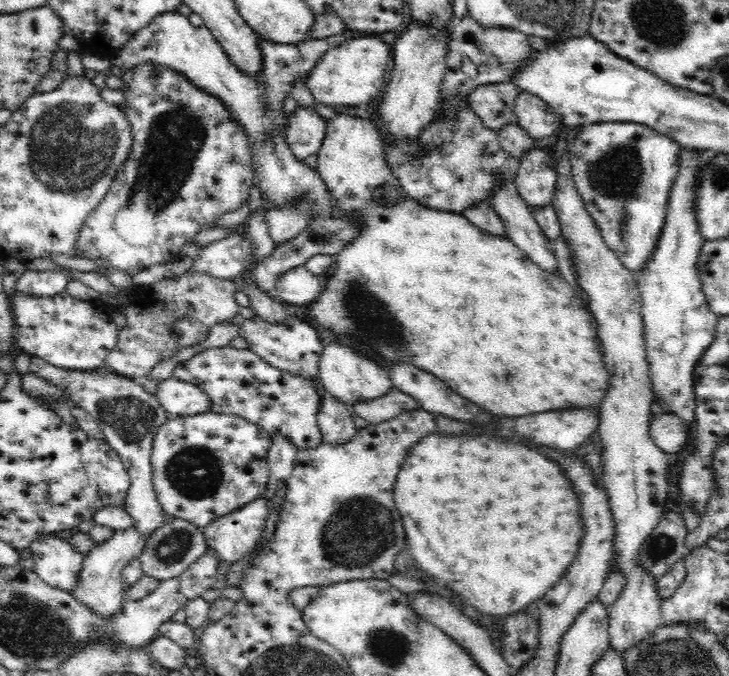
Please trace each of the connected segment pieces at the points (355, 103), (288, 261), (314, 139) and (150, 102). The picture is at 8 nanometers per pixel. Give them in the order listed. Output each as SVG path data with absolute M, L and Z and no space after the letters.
M350 35L318 60L304 80L306 87L316 104L333 108L344 106L373 109L382 97L384 76L391 55L390 48L379 36Z
M333 216L326 220L314 219L298 236L276 244L274 250L254 266L252 283L254 283L254 287L256 287L258 291L266 293L266 295L274 295L275 284L281 274L284 274L284 272L292 268L302 266L310 256L316 254L336 254L340 248L346 247L346 244L348 244L350 240L354 240L356 234L358 234L358 225L356 225L354 217Z
M313 106L296 107L294 112L286 113L284 140L288 150L302 162L308 156L317 154L327 131L327 121Z
M150 63L140 64L138 67L123 70L119 76L124 83L122 88L118 89L123 93L123 100L118 108L126 115L128 123L130 123L130 134L132 135L132 144L129 156L126 158L125 164L118 170L116 177L112 180L108 192L104 198L98 202L98 206L92 210L86 217L84 224L80 228L79 237L77 238L77 250L87 254L89 258L96 261L98 266L106 266L109 268L118 268L124 270L128 274L138 274L144 268L154 266L154 264L164 264L170 260L180 260L183 256L180 249L184 244L188 244L194 240L196 232L211 226L210 224L216 220L221 214L239 209L244 204L249 204L250 189L255 185L254 166L252 165L252 154L249 151L249 138L246 131L235 121L233 114L228 107L216 96L210 95L206 91L196 87L184 75L176 73L174 69L166 66Z

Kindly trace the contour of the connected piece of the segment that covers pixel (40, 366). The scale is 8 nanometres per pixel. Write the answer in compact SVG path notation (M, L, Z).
M31 356L30 362L29 370L52 384L61 384L61 388L65 388L65 392L69 393L69 398L100 425L107 444L118 453L131 478L124 506L134 519L133 526L142 535L150 537L150 533L165 525L162 505L158 503L150 467L154 434L167 419L164 407L154 399L154 395L142 389L141 381L126 379L114 373L56 368L36 356Z

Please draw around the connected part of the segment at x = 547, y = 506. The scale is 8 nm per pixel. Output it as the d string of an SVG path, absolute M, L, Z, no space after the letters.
M430 432L408 448L394 482L392 498L402 520L405 547L409 554L428 575L448 586L449 590L458 592L490 619L488 634L493 646L502 655L504 634L499 622L522 611L530 602L541 599L561 580L578 553L583 523L576 493L568 484L564 471L552 460L524 448L522 444L492 436L444 436L442 432Z

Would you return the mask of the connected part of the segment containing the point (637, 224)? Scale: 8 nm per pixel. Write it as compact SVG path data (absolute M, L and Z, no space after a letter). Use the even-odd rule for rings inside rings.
M631 122L584 125L569 148L571 173L584 208L594 219L606 246L635 276L639 275L654 254L662 229L665 227L669 194L680 173L679 154L682 150L683 148L670 137L664 137L643 124Z

